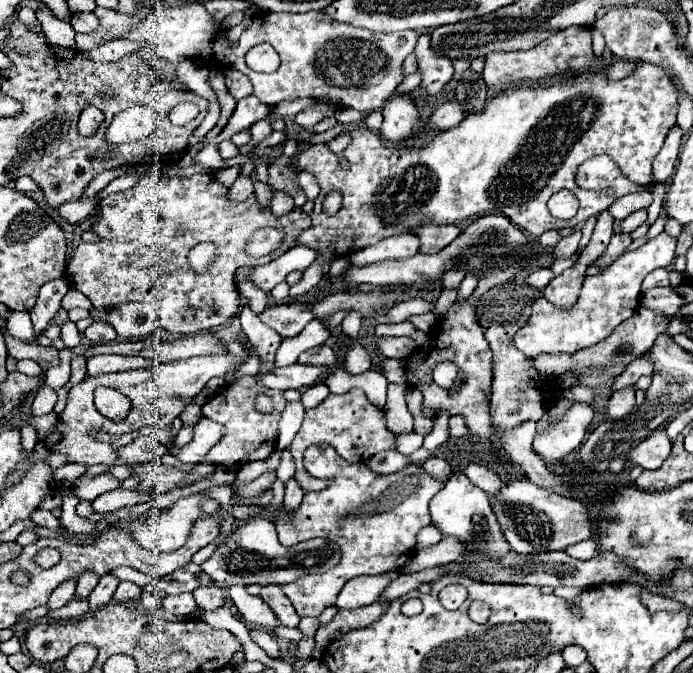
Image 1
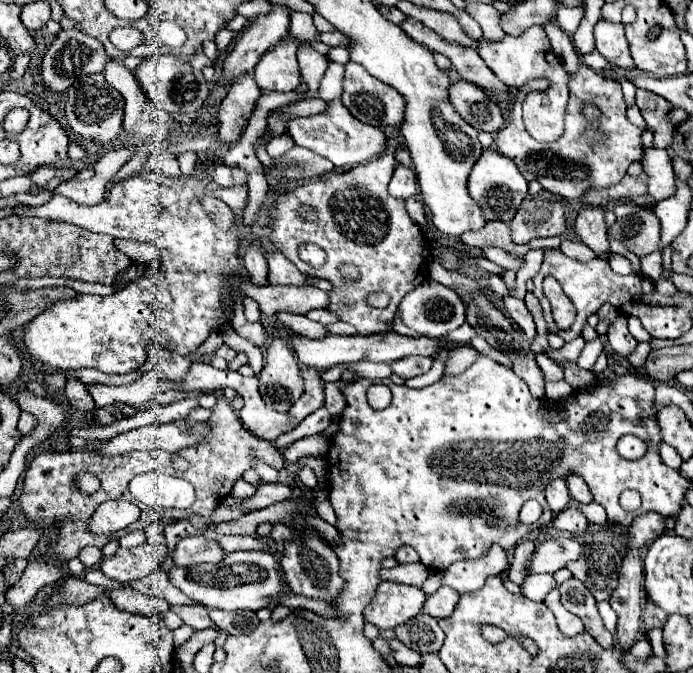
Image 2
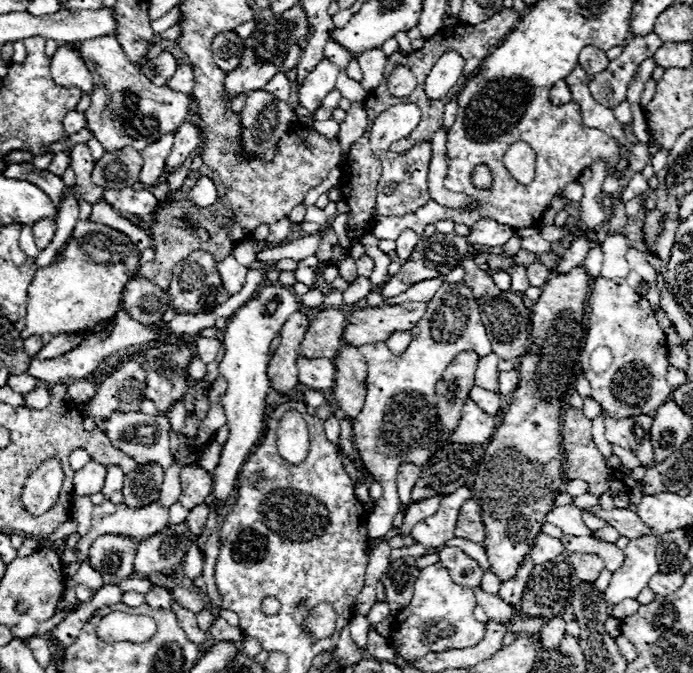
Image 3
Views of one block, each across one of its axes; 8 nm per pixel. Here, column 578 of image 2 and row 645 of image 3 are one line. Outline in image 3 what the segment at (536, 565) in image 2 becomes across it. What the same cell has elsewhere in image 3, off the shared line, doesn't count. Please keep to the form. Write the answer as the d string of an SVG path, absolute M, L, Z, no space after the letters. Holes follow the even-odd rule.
M550 618L542 624L542 630L538 634L538 642L544 650L552 650L560 644L562 636L564 636L564 626L566 622L562 618Z

